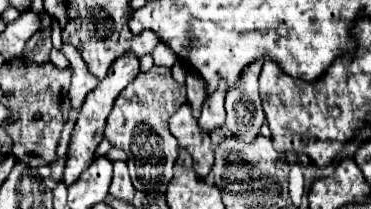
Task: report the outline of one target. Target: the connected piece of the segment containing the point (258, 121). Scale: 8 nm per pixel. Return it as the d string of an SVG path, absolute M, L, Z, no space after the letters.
M262 62L244 70L240 88L226 94L226 128L232 136L252 142L264 124L264 112L258 94L258 76Z

